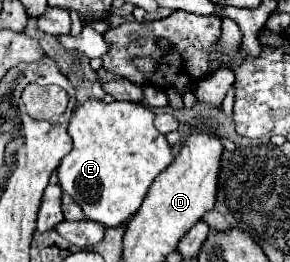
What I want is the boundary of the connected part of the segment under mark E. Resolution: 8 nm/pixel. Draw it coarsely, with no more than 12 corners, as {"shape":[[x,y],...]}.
{"shape":[[91,98],[59,184],[115,228],[173,162],[155,112]]}

